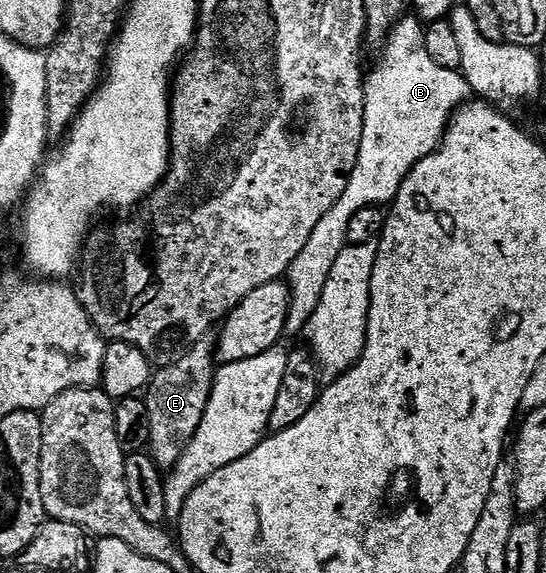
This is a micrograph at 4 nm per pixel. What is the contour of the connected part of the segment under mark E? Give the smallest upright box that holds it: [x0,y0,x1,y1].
[144,341,216,472]

